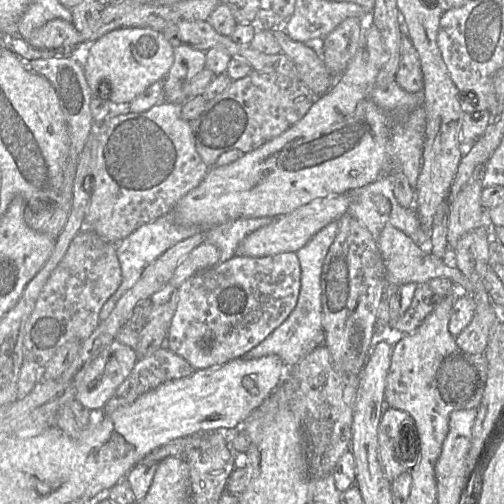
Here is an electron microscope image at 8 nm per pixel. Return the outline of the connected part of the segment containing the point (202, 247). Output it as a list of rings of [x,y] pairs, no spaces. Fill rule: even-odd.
[[[202,242],[182,259],[169,283],[178,290],[185,280],[198,272],[215,266],[219,260],[218,248],[208,242]]]

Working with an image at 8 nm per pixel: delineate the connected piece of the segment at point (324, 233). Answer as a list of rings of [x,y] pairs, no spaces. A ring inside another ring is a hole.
[[[338,221],[321,228],[304,246],[295,253],[299,259],[301,277],[297,303],[285,321],[273,330],[262,342],[248,351],[245,358],[255,359],[277,355],[286,367],[297,364],[306,354],[323,345],[325,333],[322,325],[321,271],[323,261],[338,231]]]

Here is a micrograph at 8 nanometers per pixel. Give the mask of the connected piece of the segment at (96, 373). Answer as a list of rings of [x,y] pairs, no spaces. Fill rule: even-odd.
[[[114,340],[85,369],[75,400],[90,411],[102,410],[137,361],[134,349]]]

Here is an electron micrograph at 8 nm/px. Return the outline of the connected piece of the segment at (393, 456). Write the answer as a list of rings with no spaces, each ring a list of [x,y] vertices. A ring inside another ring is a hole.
[[[388,408],[382,414],[378,428],[378,457],[383,473],[390,483],[418,463],[419,443],[417,427],[407,412]],[[409,446],[415,446],[417,455],[410,453]]]

